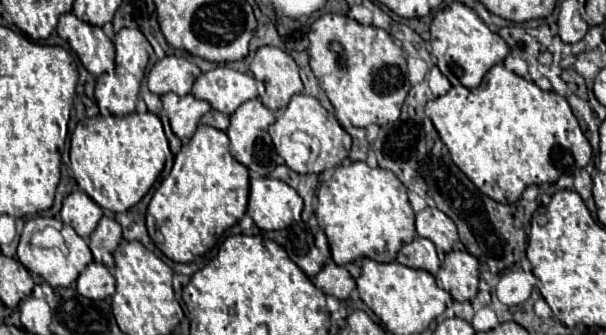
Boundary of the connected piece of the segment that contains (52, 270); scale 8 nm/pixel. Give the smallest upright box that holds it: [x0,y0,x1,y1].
[17,217,93,287]

